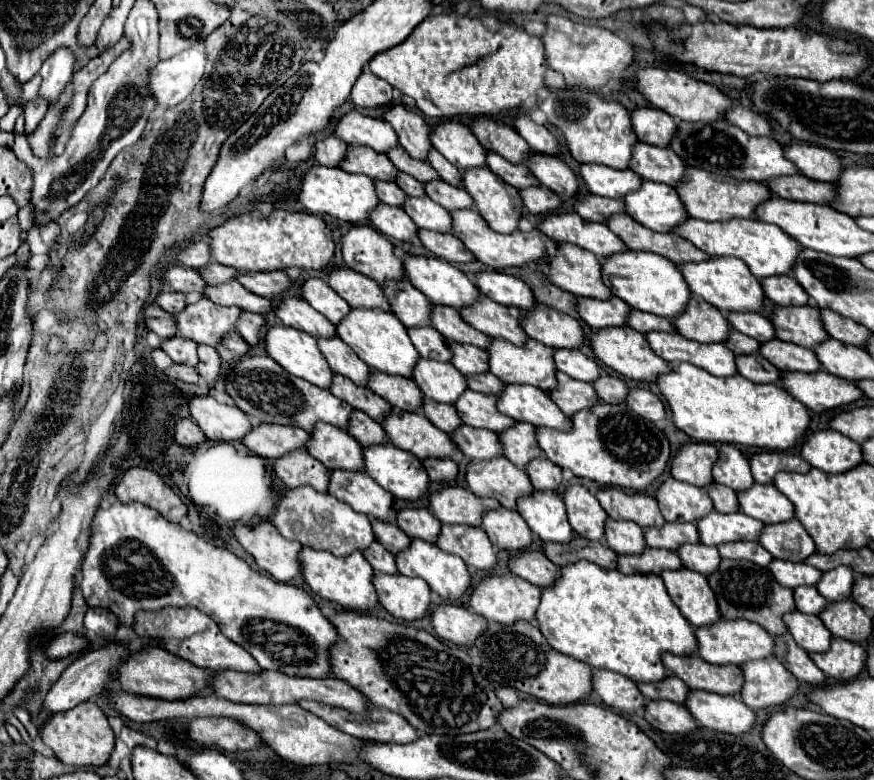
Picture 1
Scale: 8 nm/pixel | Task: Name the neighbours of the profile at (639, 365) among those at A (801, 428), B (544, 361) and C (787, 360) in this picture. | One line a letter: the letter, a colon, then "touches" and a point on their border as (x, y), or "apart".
A: touches (665, 373)
B: apart
C: apart

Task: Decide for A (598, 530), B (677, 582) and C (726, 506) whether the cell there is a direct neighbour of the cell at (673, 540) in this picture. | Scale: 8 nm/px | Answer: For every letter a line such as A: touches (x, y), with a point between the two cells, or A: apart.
A: apart
B: apart
C: apart

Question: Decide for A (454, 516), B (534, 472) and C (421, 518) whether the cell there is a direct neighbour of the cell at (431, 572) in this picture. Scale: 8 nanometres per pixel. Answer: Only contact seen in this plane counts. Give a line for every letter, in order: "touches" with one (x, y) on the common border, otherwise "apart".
A: apart
B: apart
C: touches (424, 540)

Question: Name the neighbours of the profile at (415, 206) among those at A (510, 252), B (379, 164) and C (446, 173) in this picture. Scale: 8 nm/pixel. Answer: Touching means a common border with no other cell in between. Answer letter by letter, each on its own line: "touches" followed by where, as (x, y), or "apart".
A: touches (452, 223)
B: apart
C: apart

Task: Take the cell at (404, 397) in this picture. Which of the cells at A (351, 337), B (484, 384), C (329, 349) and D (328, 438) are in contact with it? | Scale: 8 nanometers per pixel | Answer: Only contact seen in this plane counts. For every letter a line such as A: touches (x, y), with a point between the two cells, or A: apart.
A: touches (392, 375)
B: apart
C: touches (368, 378)
D: apart

